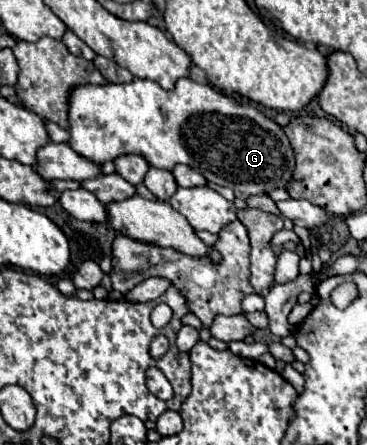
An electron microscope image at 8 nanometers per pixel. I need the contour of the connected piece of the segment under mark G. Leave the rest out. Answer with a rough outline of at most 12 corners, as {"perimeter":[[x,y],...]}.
{"perimeter":[[82,85],[68,145],[284,189],[284,129],[212,85]]}

